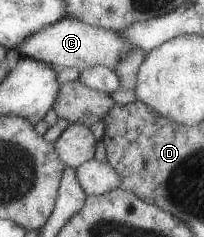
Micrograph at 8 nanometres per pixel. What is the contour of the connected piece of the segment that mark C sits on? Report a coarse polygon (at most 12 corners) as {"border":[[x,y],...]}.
{"border":[[64,17],[22,40],[20,56],[58,72],[106,66],[132,48],[120,31]]}

